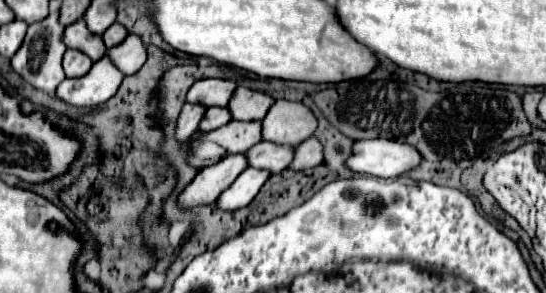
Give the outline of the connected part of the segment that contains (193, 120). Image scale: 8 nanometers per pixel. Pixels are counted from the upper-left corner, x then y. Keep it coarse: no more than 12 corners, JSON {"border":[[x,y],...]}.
{"border":[[185,103],[177,121],[177,139],[197,131],[207,107]]}

